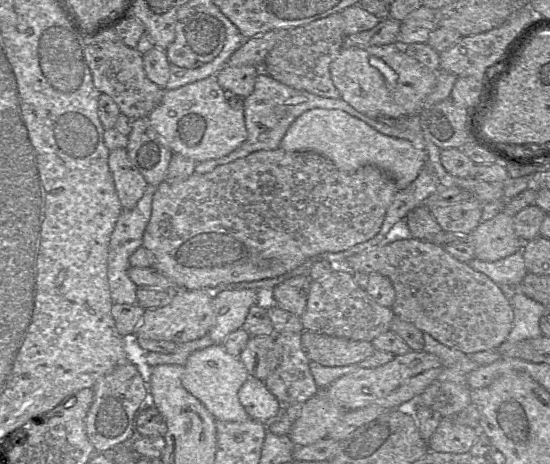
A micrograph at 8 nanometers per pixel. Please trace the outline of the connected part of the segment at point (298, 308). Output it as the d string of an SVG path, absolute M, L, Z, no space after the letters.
M300 275L273 287L276 306L301 317L306 309L310 282L308 276Z

